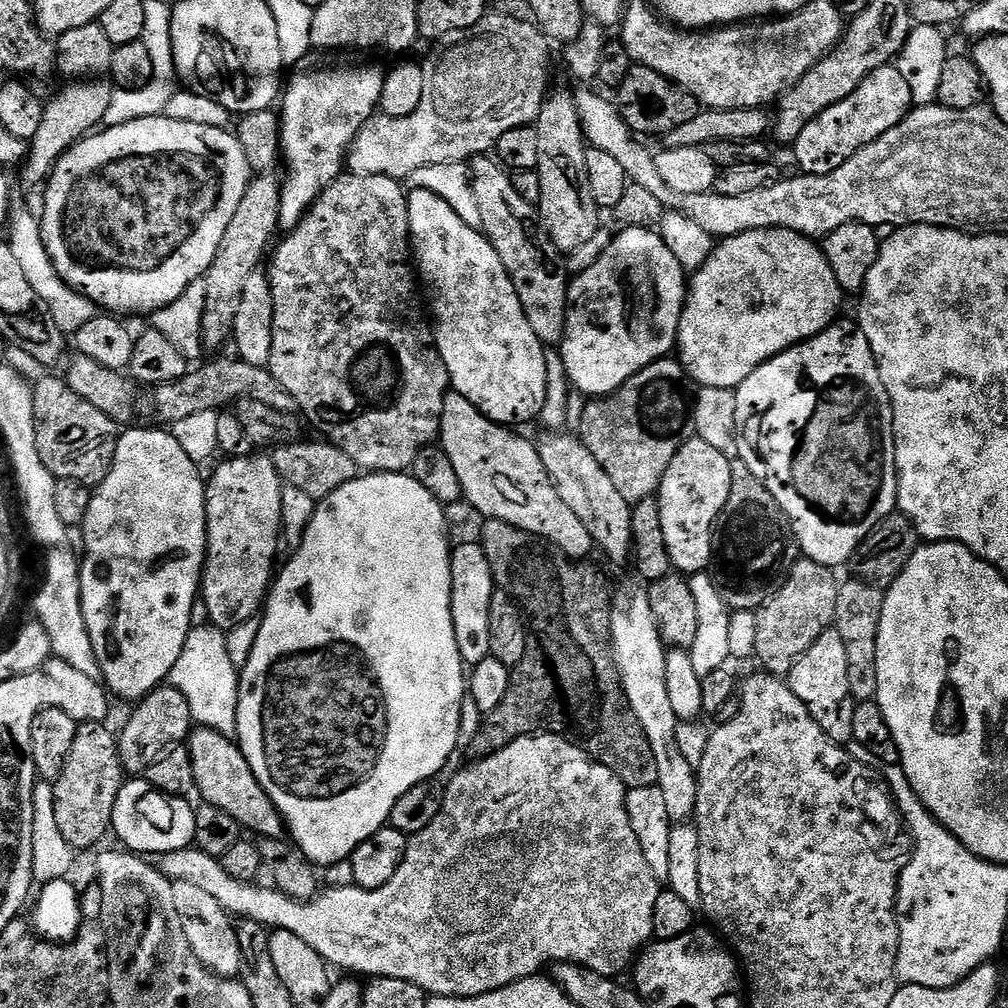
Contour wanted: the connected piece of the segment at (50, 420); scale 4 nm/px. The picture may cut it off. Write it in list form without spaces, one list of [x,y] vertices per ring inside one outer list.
[[[44,376],[35,381],[34,422],[36,423],[36,449],[57,480],[73,479],[87,486],[101,484],[112,469],[116,453],[118,426],[102,410],[94,410],[86,398],[78,398],[70,390],[67,379]]]

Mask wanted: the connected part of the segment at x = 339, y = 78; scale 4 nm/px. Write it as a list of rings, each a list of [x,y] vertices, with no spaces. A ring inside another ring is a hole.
[[[316,64],[313,68],[306,67],[297,67],[291,73],[293,76],[289,80],[287,77],[286,87],[282,92],[282,99],[278,104],[278,111],[280,113],[280,150],[282,153],[282,168],[283,164],[285,168],[285,172],[282,172],[282,183],[280,185],[280,189],[282,190],[280,228],[284,230],[291,230],[298,227],[300,225],[300,219],[308,213],[308,209],[311,208],[313,202],[345,171],[348,152],[352,149],[352,143],[356,141],[356,135],[362,130],[364,123],[372,119],[374,113],[380,107],[382,86],[384,85],[384,77],[386,75],[385,69],[380,69],[376,64]]]

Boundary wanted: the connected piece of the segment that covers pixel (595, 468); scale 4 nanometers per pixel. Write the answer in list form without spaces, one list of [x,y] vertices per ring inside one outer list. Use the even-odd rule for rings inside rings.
[[[548,434],[544,441],[539,441],[542,466],[550,474],[552,484],[558,490],[558,498],[574,510],[574,515],[590,530],[592,543],[600,548],[612,560],[624,560],[633,555],[632,551],[632,505],[618,494],[614,482],[606,475],[606,470],[598,466],[594,454],[575,435]]]

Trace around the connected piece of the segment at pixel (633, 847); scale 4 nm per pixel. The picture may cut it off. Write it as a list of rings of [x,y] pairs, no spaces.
[[[564,734],[523,736],[510,742],[510,746],[498,750],[492,756],[485,756],[469,763],[451,779],[452,781],[447,781],[442,810],[438,810],[438,818],[434,818],[434,822],[430,822],[426,830],[409,839],[406,854],[402,858],[402,866],[398,866],[398,874],[394,874],[394,878],[390,878],[390,882],[386,882],[386,886],[378,890],[367,892],[365,888],[355,886],[325,887],[311,900],[295,900],[277,892],[275,887],[259,888],[261,886],[259,883],[243,884],[236,878],[230,878],[230,874],[222,870],[217,857],[206,854],[195,846],[189,846],[177,852],[163,853],[158,860],[158,868],[171,881],[190,882],[199,889],[206,890],[207,894],[216,898],[225,911],[233,917],[253,920],[263,924],[269,930],[278,928],[290,930],[290,934],[302,938],[302,942],[306,942],[309,946],[314,946],[316,953],[333,969],[345,968],[348,971],[345,973],[348,974],[361,972],[364,978],[377,976],[402,978],[402,982],[414,982],[414,986],[418,986],[429,996],[474,998],[510,986],[514,982],[524,980],[527,976],[543,973],[544,967],[547,969],[549,966],[558,964],[580,964],[598,974],[613,978],[619,977],[621,975],[619,972],[624,972],[627,968],[629,971],[638,953],[653,939],[654,902],[658,902],[662,884],[654,878],[654,870],[650,870],[650,865],[646,863],[646,858],[642,854],[642,846],[638,846],[638,834],[634,834],[634,826],[630,826],[630,814],[626,810],[628,793],[624,783]]]

